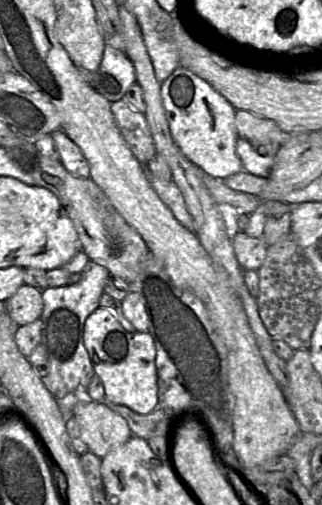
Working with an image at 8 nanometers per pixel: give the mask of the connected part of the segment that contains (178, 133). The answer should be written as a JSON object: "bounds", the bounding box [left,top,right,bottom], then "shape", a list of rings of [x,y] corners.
{"bounds":[160,67,243,179],"shape":[[[178,67],[160,83],[162,104],[171,136],[182,154],[202,172],[220,179],[243,171],[236,153],[236,109],[208,82]]]}

